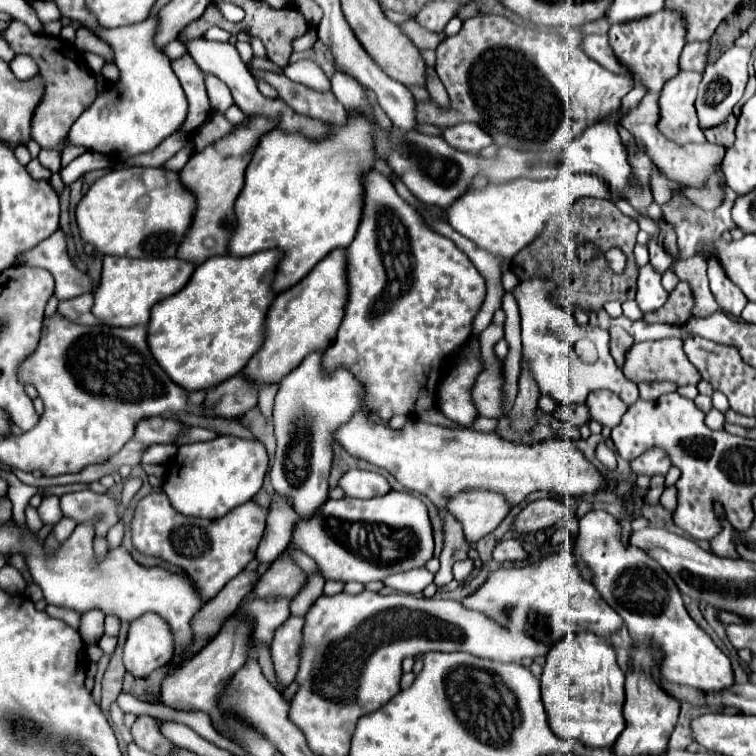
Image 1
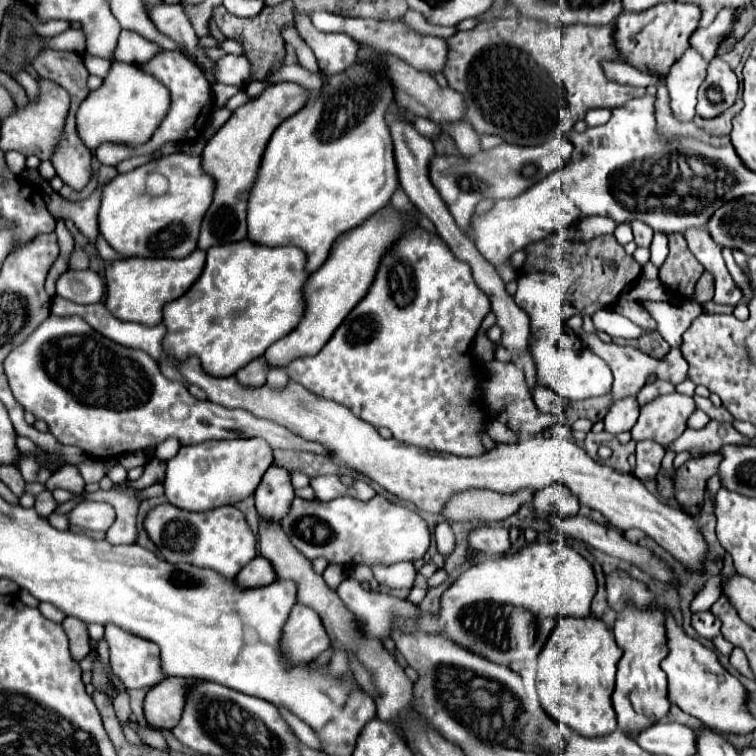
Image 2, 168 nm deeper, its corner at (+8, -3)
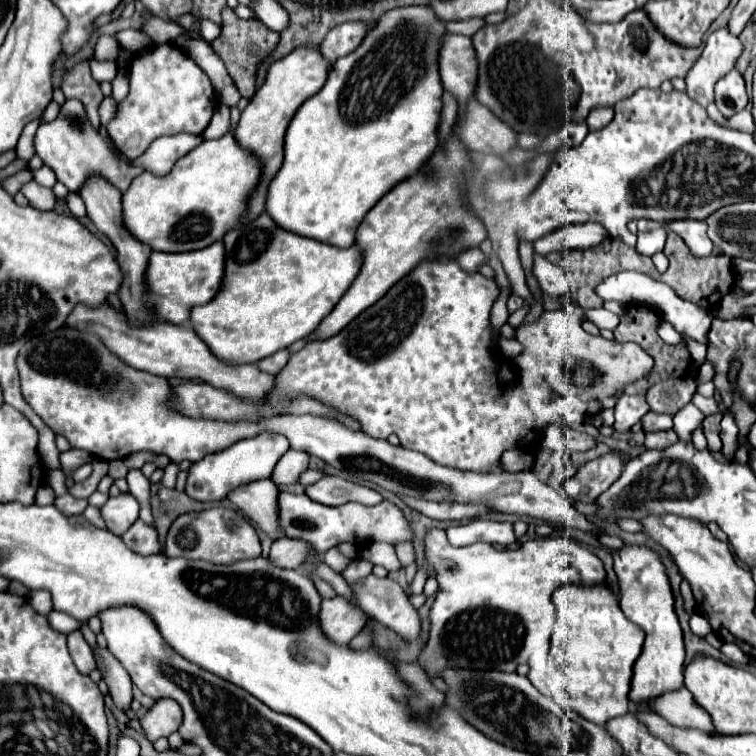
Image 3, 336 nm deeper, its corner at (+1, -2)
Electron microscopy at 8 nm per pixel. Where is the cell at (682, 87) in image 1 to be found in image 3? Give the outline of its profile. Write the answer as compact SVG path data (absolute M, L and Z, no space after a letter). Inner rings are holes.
M727 28L715 30L685 76L685 94L697 102L699 106L707 106L713 102L713 86L721 74L727 74L735 60L739 58L743 46L737 36L731 36Z

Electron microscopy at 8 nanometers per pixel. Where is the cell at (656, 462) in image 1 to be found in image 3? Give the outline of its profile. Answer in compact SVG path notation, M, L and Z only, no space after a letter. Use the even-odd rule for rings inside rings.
M713 414L713 416L707 416L705 422L703 422L703 434L707 438L707 444L709 444L709 450L713 452L719 452L721 450L721 418L723 414Z

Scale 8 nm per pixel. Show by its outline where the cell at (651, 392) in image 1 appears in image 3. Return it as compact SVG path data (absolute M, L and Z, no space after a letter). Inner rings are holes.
M689 376L665 380L647 390L647 402L653 412L675 414L679 408L683 408L685 404L691 402L695 388L697 386L695 386L695 382L689 382Z

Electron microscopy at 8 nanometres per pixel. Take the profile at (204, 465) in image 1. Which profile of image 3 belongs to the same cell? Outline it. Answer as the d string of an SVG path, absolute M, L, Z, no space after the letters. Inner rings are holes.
M257 434L253 438L245 438L241 442L235 442L233 446L213 452L205 456L199 462L193 462L189 468L187 484L185 484L185 494L193 500L199 502L213 502L213 500L223 500L227 494L231 494L237 486L245 486L263 478L269 478L273 472L273 466L279 462L279 458L289 450L289 442L281 434Z

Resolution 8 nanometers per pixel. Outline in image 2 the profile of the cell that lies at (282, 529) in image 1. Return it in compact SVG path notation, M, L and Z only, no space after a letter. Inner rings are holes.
M272 465L260 485L254 491L256 495L256 511L270 521L278 521L288 513L290 501L294 499L294 489L290 483L290 473L284 467Z

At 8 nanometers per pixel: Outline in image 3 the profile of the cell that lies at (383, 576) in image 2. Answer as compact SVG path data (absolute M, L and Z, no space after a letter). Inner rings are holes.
M373 542L363 552L363 558L369 560L371 564L379 564L379 566L387 568L389 572L399 572L403 568L397 554L395 554L395 548L389 546L389 544L383 544L383 542Z

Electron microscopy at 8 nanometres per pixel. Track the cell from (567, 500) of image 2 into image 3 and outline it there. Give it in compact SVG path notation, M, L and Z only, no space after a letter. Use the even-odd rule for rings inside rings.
M617 454L601 456L583 464L577 474L565 482L563 490L577 502L595 502L595 498L599 498L599 494L621 476L621 470L623 466Z

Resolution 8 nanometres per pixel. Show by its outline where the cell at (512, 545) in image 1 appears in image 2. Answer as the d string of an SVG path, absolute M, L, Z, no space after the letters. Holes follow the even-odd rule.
M484 525L472 529L468 535L468 543L474 551L480 551L484 555L504 555L510 549L508 529L498 525Z

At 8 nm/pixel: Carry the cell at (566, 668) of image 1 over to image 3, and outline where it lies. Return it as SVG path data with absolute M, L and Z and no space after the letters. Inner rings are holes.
M607 584L591 588L561 586L553 594L553 604L557 608L555 632L543 642L543 630L537 630L527 677L537 690L553 692L553 698L565 710L577 712L585 720L605 726L611 718L625 714L629 708L627 694L633 676L633 662L641 654L645 634L623 616L617 596Z

